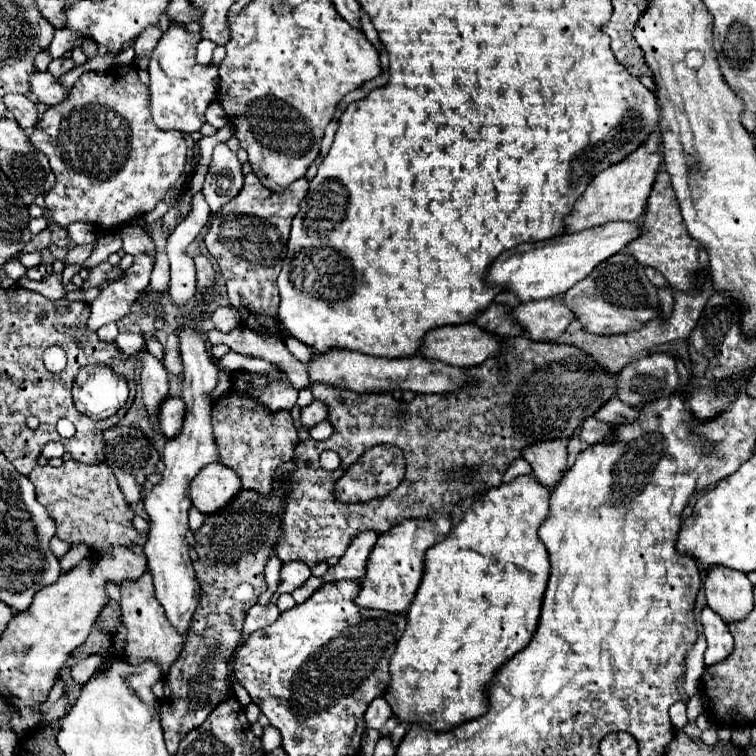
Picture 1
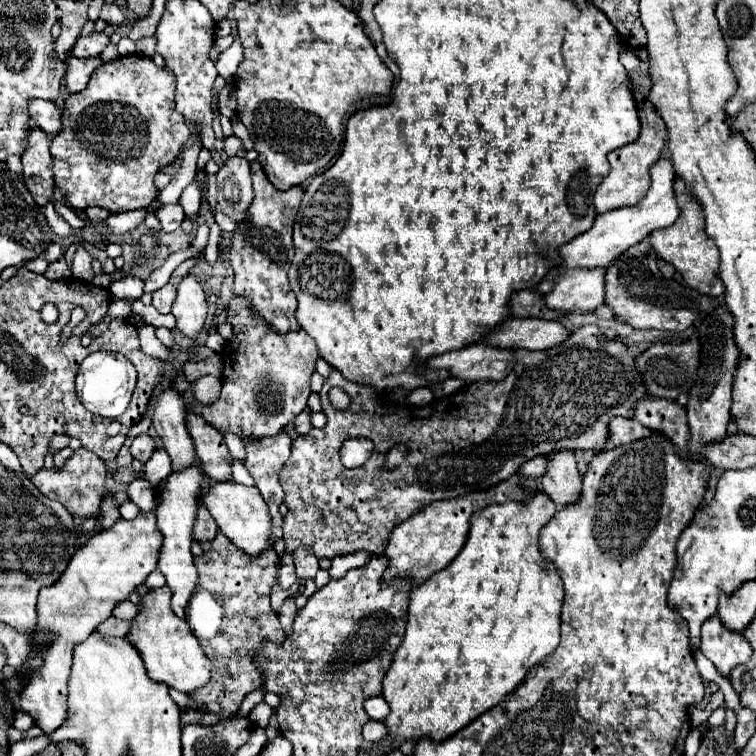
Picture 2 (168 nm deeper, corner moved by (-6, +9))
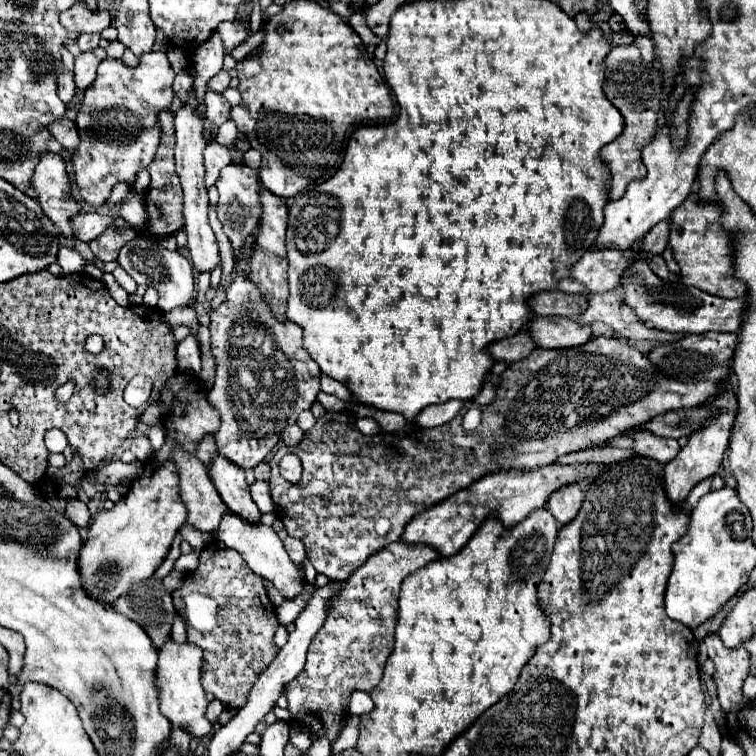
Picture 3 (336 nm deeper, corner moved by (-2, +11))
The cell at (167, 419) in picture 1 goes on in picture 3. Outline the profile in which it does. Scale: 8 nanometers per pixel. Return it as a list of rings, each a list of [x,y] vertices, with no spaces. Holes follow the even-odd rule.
[[[217,453],[211,465],[211,481],[219,491],[221,499],[227,503],[231,513],[239,515],[243,521],[257,525],[261,521],[261,511],[257,509],[255,501],[249,495],[249,483],[245,481],[243,471],[237,465],[231,465],[225,457]]]

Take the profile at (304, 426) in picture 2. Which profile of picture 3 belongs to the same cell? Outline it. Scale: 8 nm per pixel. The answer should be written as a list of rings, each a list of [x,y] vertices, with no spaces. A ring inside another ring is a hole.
[[[291,425],[291,427],[285,427],[285,429],[283,429],[281,439],[283,439],[285,445],[293,447],[293,445],[299,445],[299,441],[303,439],[303,435],[305,435],[305,433],[299,429],[299,425]]]

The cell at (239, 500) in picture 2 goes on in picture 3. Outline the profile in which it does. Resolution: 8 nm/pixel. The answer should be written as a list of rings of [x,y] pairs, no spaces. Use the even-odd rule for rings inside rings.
[[[227,513],[223,517],[219,529],[215,531],[215,535],[219,537],[219,541],[225,543],[225,547],[239,551],[241,557],[245,559],[245,563],[249,565],[249,569],[255,575],[271,581],[285,599],[295,599],[297,595],[301,595],[301,591],[305,587],[305,573],[301,571],[301,567],[297,567],[289,559],[287,551],[283,549],[281,539],[277,537],[277,533],[271,527],[267,527],[263,523],[259,523],[259,525],[247,525],[247,521],[239,521],[239,517],[235,517],[233,513]]]

